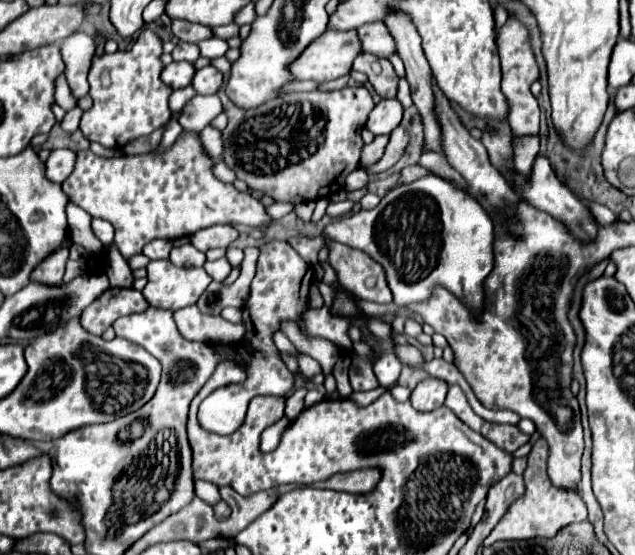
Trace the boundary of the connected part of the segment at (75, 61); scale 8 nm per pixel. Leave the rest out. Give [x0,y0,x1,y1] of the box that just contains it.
[60,33,96,99]

